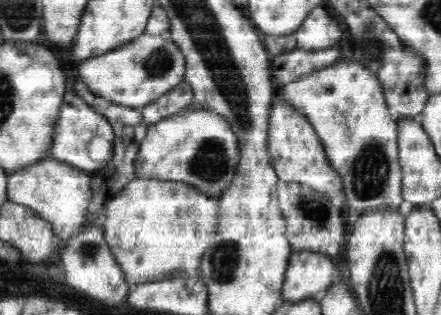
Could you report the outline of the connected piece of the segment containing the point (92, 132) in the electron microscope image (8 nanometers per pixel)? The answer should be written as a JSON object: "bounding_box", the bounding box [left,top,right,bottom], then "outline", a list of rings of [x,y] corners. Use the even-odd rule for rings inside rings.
{"bounding_box":[49,89,113,172],"outline":[[[70,89],[63,96],[58,116],[53,143],[49,148],[49,158],[66,162],[70,166],[86,172],[106,167],[113,158],[113,125]]]}

